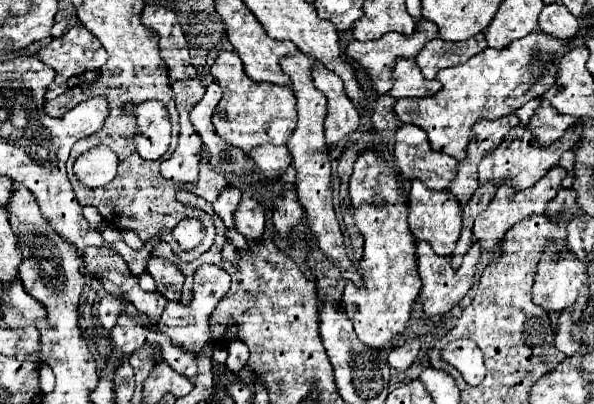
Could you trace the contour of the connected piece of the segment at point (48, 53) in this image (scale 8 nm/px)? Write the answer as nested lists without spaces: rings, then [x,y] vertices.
[[[82,24],[70,28],[64,36],[54,38],[36,54],[56,72],[56,82],[62,84],[70,76],[98,70],[106,64],[106,50]]]

